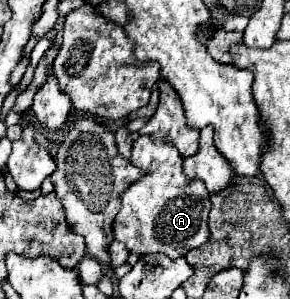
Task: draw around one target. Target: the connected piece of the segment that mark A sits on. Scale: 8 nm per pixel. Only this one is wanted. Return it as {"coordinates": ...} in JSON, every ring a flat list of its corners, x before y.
{"coordinates":[[140,135,134,141,130,163,146,171,146,177,124,191,122,207,112,223,114,241,124,243,126,249,136,255,164,253,170,259,184,257,190,249,202,247,210,239,210,193,200,179,186,179,176,147,166,139]]}

